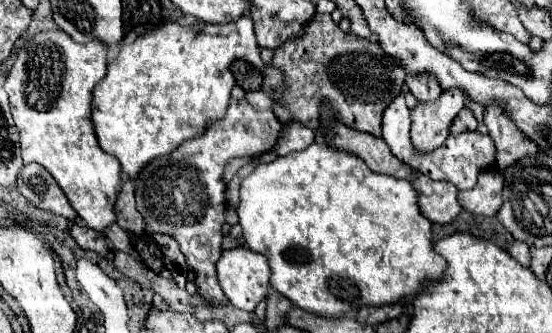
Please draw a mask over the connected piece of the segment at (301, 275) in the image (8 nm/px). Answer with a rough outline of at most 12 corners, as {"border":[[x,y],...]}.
{"border":[[327,143],[241,181],[247,247],[321,317],[441,279],[409,181]]}

